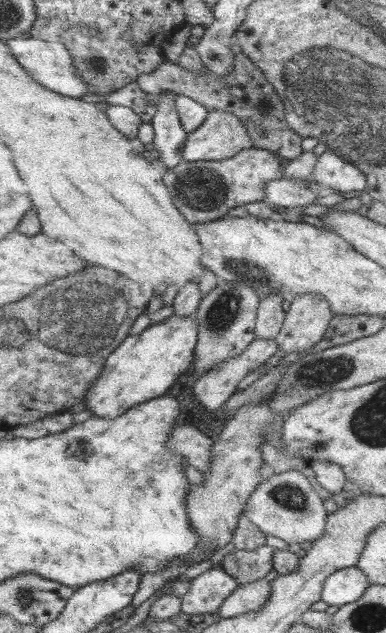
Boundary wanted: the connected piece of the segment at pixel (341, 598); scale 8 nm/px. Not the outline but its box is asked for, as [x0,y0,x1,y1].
[321,567,370,607]

